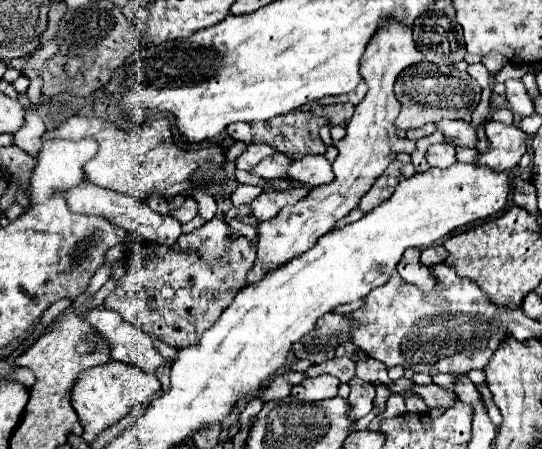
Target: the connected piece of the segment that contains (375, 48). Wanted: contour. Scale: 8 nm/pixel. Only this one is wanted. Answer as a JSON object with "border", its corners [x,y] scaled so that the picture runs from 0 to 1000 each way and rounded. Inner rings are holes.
{"border":[[[707,53],[699,76],[688,80],[685,98],[677,98],[673,120],[666,129],[666,169],[677,183],[681,200],[666,232],[655,236],[655,254],[640,281],[640,303],[618,316],[625,343],[614,361],[618,401],[611,410],[596,410],[574,419],[574,428],[541,459],[518,463],[518,472],[478,503],[478,543],[474,543],[474,579],[470,597],[456,610],[456,633],[470,624],[470,615],[485,615],[493,597],[507,597],[507,588],[526,588],[530,579],[566,561],[581,535],[614,512],[614,499],[640,481],[644,468],[659,463],[670,432],[688,414],[688,405],[707,388],[707,379],[729,356],[729,339],[766,339],[766,312],[736,307],[729,298],[729,263],[736,258],[740,232],[725,209],[725,187],[732,169],[758,143],[773,143],[780,120],[766,107],[758,85],[758,62],[744,53]]]}

